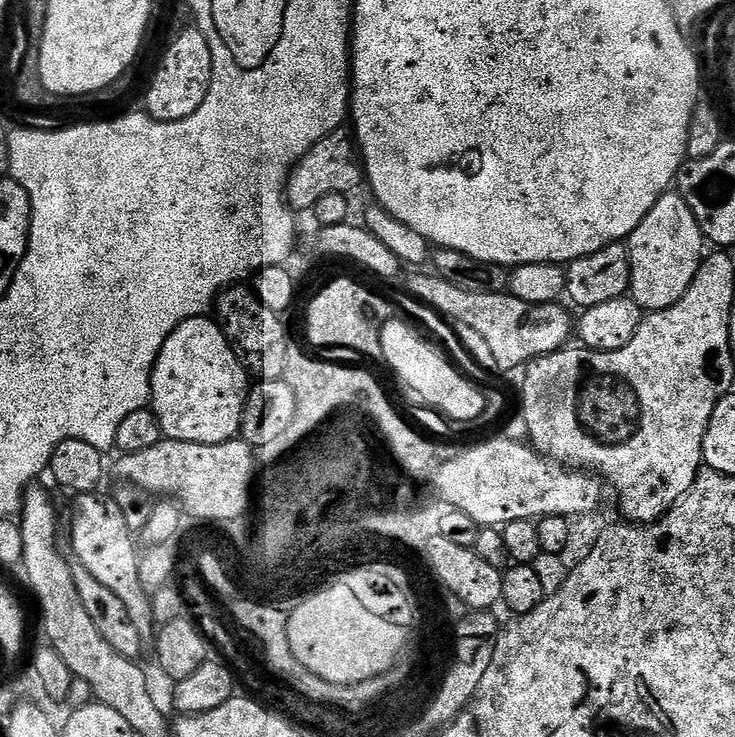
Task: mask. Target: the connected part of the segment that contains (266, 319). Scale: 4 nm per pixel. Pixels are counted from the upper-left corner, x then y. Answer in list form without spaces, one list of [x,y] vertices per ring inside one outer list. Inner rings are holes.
[[[233,286],[220,293],[214,304],[214,316],[240,363],[257,381],[281,379],[286,370],[286,354],[290,347],[288,332],[279,315],[262,306],[255,291],[248,286]]]

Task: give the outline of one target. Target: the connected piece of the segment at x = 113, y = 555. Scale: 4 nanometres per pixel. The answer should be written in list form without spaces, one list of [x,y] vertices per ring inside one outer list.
[[[80,494],[75,497],[76,505],[72,508],[72,550],[76,554],[79,567],[86,569],[102,586],[114,590],[130,614],[130,622],[142,638],[153,635],[152,598],[142,586],[140,577],[140,556],[134,533],[126,526],[121,507],[112,500],[111,495]]]

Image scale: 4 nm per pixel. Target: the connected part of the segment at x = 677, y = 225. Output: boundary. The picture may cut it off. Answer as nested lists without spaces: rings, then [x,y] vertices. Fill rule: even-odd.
[[[669,190],[663,198],[642,218],[627,241],[632,267],[630,295],[645,313],[666,310],[674,306],[690,290],[694,278],[700,272],[700,265],[706,255],[706,241],[700,233],[698,222],[680,197],[680,193]]]

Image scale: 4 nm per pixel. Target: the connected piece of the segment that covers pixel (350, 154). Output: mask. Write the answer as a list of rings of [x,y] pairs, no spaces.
[[[347,127],[334,130],[322,142],[318,142],[305,154],[288,174],[289,208],[297,213],[315,209],[318,198],[325,194],[352,194],[359,184],[363,185],[366,173],[362,163],[362,157],[358,151],[358,145],[353,133]]]

